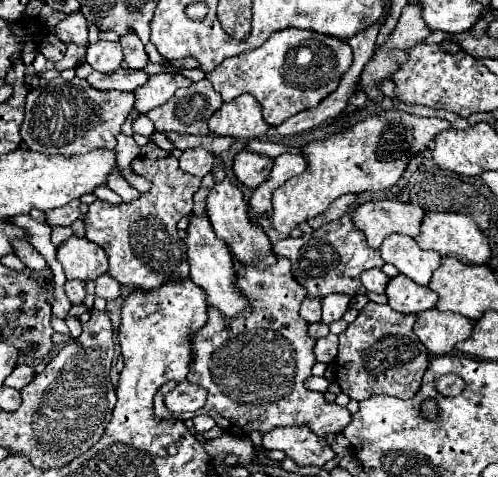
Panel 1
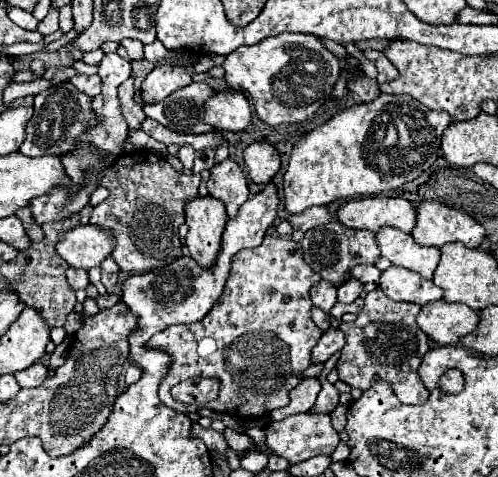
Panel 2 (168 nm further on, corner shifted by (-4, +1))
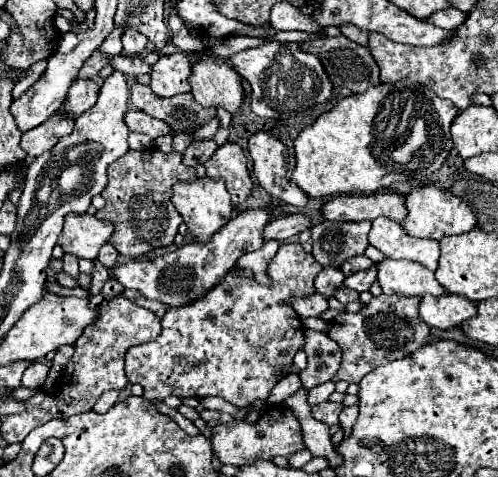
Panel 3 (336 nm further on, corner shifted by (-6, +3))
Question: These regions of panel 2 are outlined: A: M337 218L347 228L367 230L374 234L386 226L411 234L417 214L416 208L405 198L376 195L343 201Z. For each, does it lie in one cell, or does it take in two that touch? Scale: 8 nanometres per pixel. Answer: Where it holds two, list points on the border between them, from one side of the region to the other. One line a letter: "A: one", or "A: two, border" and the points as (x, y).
A: one

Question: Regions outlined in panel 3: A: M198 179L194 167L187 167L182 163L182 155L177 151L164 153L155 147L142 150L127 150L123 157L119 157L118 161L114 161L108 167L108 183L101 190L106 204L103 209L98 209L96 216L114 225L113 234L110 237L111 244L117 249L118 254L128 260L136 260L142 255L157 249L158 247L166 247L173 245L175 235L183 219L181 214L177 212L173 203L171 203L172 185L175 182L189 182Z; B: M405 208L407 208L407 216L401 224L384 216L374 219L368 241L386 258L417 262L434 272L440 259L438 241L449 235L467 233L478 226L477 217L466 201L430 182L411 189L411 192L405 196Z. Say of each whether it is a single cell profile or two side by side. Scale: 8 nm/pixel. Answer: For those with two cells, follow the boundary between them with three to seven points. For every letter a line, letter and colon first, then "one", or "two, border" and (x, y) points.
A: one
B: two, border (400, 224), (412, 236), (430, 238), (437, 242)

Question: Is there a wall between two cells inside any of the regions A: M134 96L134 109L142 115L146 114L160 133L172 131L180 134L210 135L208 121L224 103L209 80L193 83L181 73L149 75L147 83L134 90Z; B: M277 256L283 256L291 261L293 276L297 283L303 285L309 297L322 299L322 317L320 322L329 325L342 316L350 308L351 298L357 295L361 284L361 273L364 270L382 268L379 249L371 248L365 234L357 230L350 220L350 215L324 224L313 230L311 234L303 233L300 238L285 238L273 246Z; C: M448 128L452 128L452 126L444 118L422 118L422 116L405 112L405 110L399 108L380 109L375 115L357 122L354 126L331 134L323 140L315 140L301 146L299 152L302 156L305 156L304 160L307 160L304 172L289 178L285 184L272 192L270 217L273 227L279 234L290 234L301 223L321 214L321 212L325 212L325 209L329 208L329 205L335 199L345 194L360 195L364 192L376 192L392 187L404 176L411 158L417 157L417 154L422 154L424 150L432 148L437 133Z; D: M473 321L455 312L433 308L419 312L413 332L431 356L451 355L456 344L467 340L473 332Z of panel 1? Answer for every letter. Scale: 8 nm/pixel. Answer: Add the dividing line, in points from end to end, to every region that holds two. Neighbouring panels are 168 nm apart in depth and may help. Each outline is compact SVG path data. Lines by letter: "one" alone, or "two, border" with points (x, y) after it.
A: two, border (194, 83), (180, 87), (163, 103), (145, 113)
B: two, border (351, 297), (347, 293), (329, 293), (322, 299)
C: one
D: one

